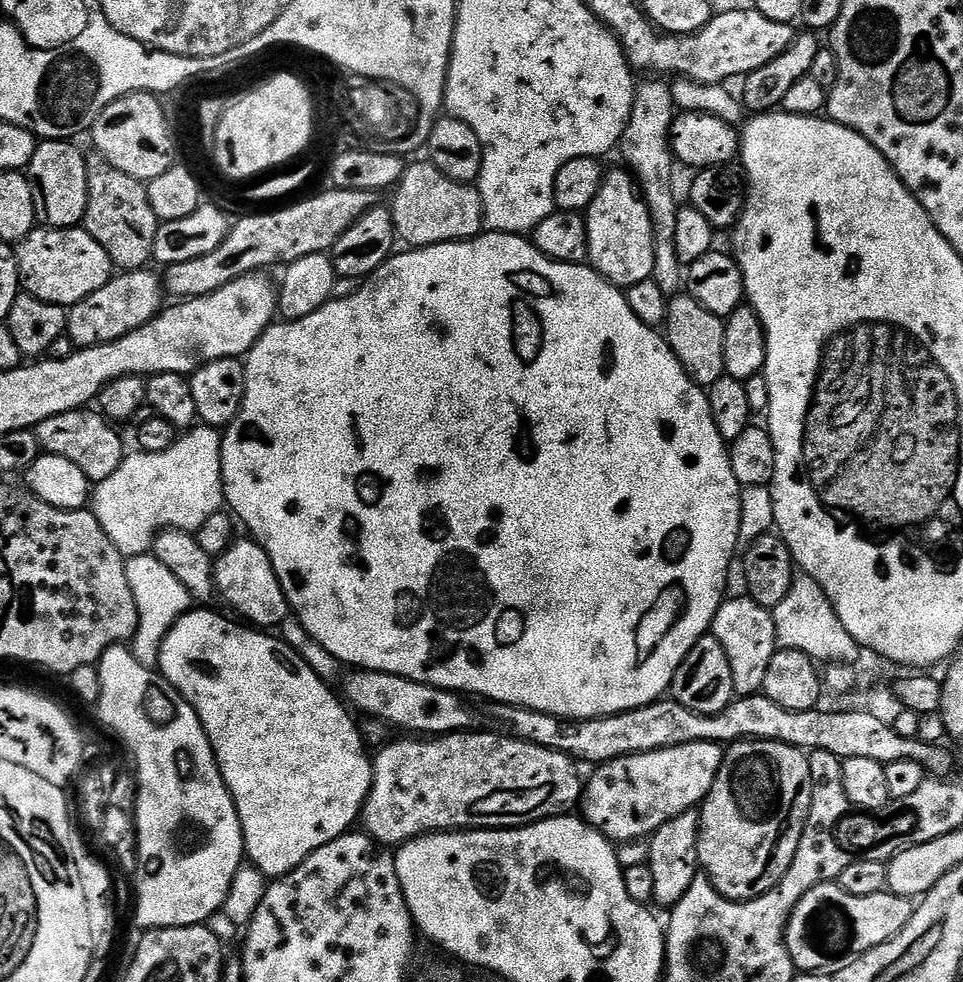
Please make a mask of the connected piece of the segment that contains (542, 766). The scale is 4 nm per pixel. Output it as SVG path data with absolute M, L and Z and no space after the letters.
M469 730L467 732L453 732L440 734L435 738L404 738L397 744L388 744L380 753L375 753L372 766L372 788L368 792L368 800L364 804L362 813L362 828L372 839L385 846L399 846L408 840L419 836L427 836L430 832L451 832L453 830L467 830L470 828L523 828L526 824L534 824L538 820L549 820L552 816L562 816L573 811L572 808L582 800L582 776L577 761L572 757L555 752L549 748L543 748L537 744L531 744L525 740L517 740L511 734L495 736L492 732L480 732L481 730Z

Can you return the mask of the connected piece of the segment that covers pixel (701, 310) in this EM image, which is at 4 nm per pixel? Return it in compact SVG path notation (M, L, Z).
M677 294L668 302L668 319L666 321L666 339L674 350L678 362L682 362L688 376L695 384L707 390L718 378L722 378L724 371L724 355L726 354L726 334L724 320L710 314L706 306L702 306L694 297L687 294Z

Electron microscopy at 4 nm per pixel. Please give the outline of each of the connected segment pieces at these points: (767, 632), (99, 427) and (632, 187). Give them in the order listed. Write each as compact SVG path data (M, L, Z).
M741 594L733 598L725 599L716 612L716 617L712 620L710 629L711 635L722 642L722 648L726 650L726 656L730 658L730 674L734 674L734 690L737 697L754 696L763 689L766 682L766 669L770 667L770 658L778 651L776 642L776 631L774 630L774 618L771 611L764 608L758 602L754 602L752 597L747 594Z
M77 410L46 418L46 422L36 425L34 431L41 449L47 455L70 458L70 462L74 462L74 466L86 474L89 482L99 482L110 478L110 474L118 470L124 461L126 447L123 438L112 429L115 427L99 411L88 411L92 410Z
M605 171L604 181L586 209L588 222L587 263L615 288L627 290L652 279L654 270L654 230L650 210L631 172Z

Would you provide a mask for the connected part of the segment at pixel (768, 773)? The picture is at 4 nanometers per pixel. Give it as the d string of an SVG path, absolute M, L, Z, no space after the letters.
M737 740L727 745L714 786L699 809L699 867L726 898L741 902L758 898L780 885L786 870L790 870L790 862L794 862L794 854L798 854L798 842L802 842L812 805L812 775L808 758L805 749L795 748L781 740Z

